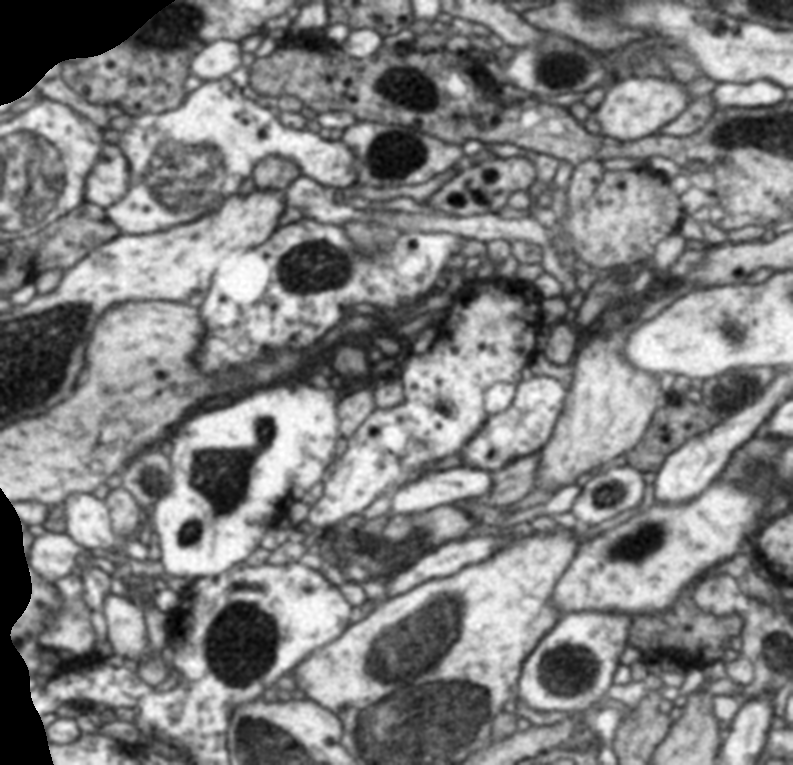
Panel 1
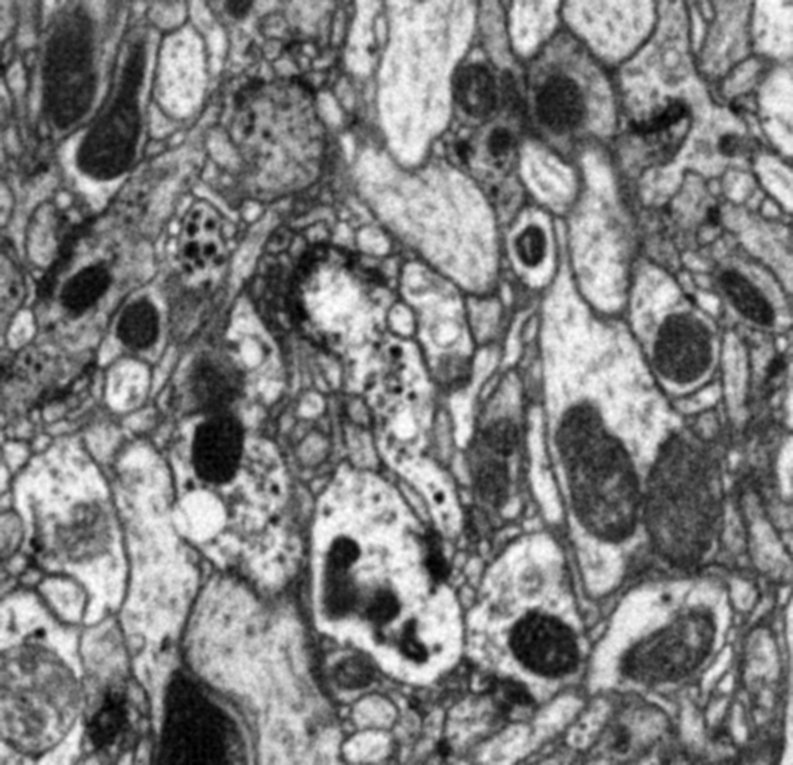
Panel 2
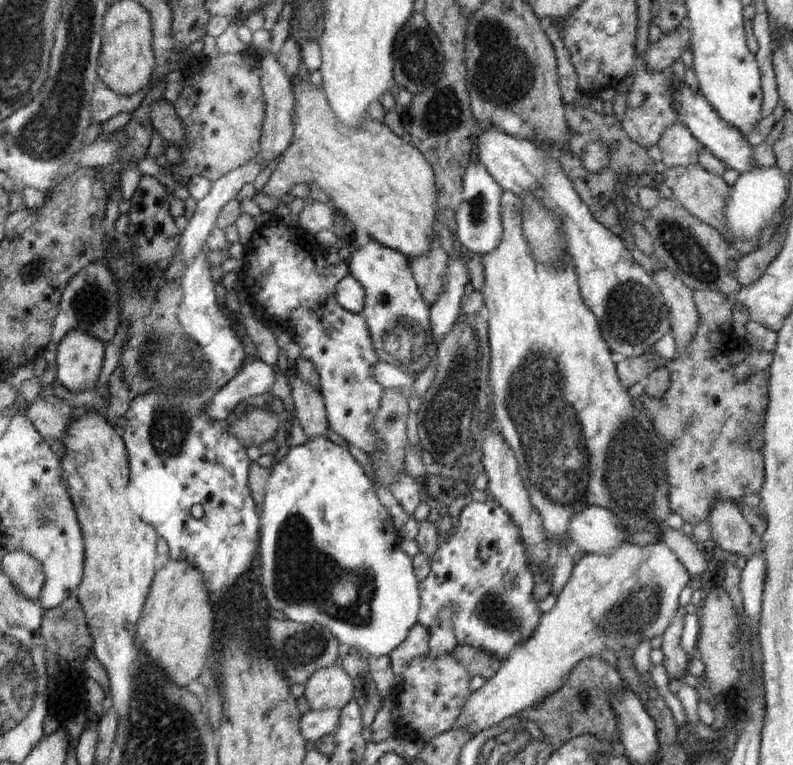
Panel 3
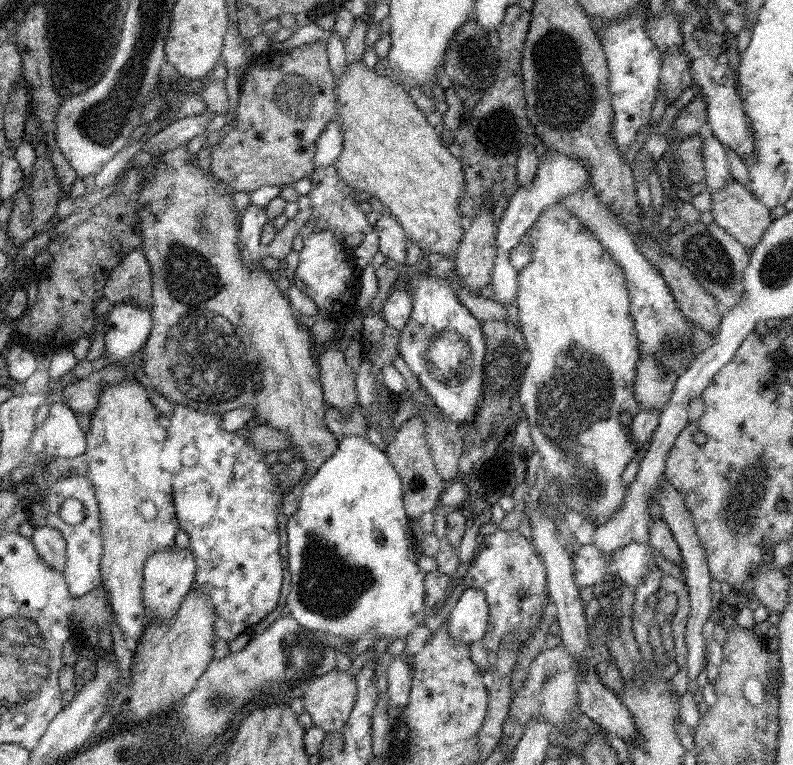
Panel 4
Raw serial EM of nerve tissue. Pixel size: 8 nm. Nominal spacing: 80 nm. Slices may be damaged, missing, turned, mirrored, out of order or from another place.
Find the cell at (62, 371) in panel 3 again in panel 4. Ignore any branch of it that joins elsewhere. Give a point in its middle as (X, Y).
(129, 326)

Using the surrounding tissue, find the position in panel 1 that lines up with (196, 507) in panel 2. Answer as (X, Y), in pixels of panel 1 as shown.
(249, 270)

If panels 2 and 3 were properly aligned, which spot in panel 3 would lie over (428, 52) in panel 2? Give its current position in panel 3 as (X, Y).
(371, 24)

